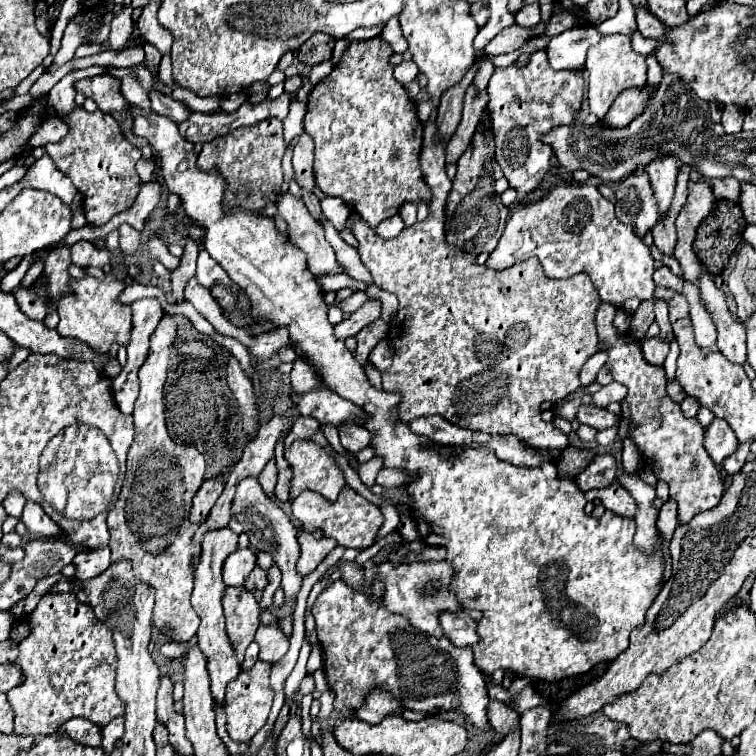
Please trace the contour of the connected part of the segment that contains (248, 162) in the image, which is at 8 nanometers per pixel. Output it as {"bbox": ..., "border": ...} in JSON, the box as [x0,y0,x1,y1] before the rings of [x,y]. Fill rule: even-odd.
{"bbox":[198,119,286,211],"border":[[[264,119],[252,127],[238,127],[224,137],[216,137],[202,145],[198,155],[200,171],[216,171],[226,181],[222,205],[226,211],[238,207],[242,211],[260,211],[276,199],[282,187],[282,155],[286,143],[282,137],[282,121]]]}

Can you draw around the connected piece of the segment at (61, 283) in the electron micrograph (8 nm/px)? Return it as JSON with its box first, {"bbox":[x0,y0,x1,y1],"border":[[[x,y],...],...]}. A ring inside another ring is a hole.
{"bbox":[30,245,74,329],"border":[[[62,245],[62,247],[38,251],[36,257],[34,257],[34,263],[36,261],[44,263],[44,271],[34,281],[30,291],[36,293],[38,299],[44,301],[44,305],[46,305],[46,317],[42,321],[44,327],[56,329],[56,325],[58,325],[56,305],[62,297],[66,297],[70,293],[70,287],[72,287],[72,281],[74,281],[72,275],[68,273],[68,269],[72,265],[70,247]]]}

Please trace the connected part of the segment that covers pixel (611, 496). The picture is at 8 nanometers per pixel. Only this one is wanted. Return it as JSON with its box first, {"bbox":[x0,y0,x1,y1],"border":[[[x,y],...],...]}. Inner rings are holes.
{"bbox":[586,482,638,518],"border":[[[617,482],[602,489],[592,489],[586,491],[586,499],[594,501],[598,499],[607,510],[614,511],[618,515],[634,518],[638,506],[630,493]]]}

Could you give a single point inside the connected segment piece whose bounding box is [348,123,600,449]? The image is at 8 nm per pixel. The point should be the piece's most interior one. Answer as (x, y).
(483, 348)

